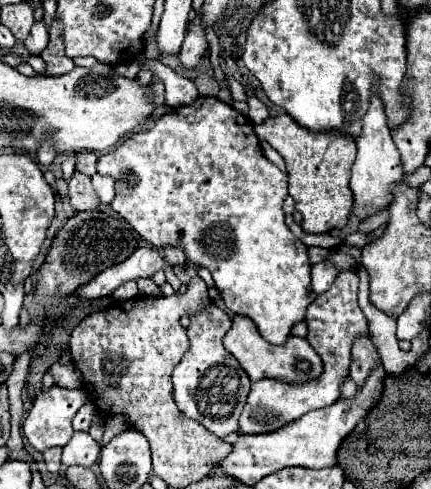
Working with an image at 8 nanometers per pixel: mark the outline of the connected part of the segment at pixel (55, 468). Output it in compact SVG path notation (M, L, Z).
M61 448L45 450L43 452L43 460L45 460L49 472L59 472L59 466L61 466Z

